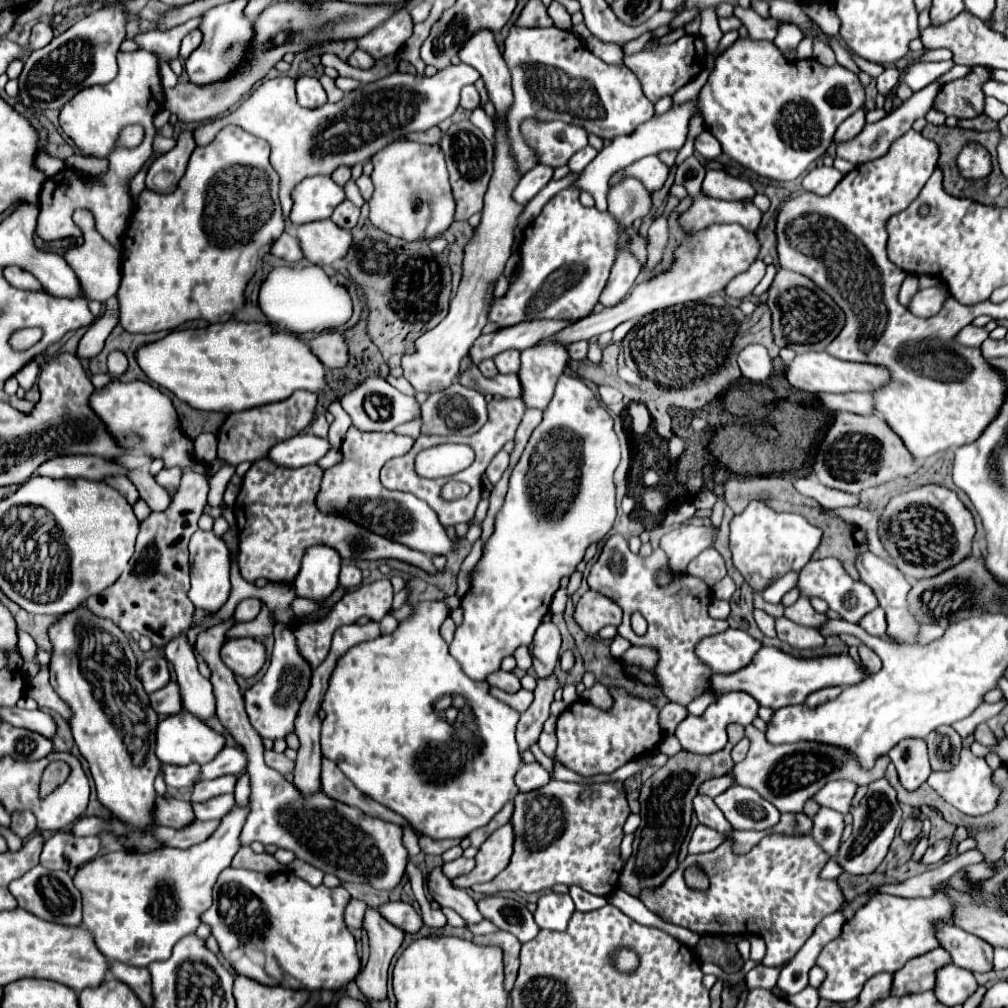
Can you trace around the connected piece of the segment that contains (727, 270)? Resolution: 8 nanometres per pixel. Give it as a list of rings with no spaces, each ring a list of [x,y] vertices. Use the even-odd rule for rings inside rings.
[[[711,224],[709,228],[699,230],[687,242],[683,242],[681,248],[677,248],[671,270],[667,270],[659,276],[653,276],[647,282],[641,282],[639,286],[633,288],[633,292],[621,304],[617,304],[613,308],[603,308],[599,314],[581,318],[573,326],[555,334],[553,340],[561,342],[561,344],[589,340],[603,332],[615,330],[619,324],[623,324],[627,320],[643,318],[651,312],[657,312],[661,308],[669,308],[675,304],[699,301],[713,292],[719,292],[721,288],[725,288],[725,284],[729,284],[729,280],[733,276],[745,272],[757,258],[757,252],[759,252],[759,242],[753,232],[747,232],[739,224]]]

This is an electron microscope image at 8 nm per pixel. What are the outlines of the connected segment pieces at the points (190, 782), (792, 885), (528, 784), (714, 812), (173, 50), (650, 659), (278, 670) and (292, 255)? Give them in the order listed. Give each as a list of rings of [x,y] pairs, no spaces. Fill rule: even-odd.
[[[163,764],[161,770],[165,772],[165,784],[173,788],[193,788],[199,782],[199,764],[187,764],[187,766],[167,766]]]
[[[769,834],[765,836],[757,846],[753,846],[745,854],[733,852],[733,842],[725,842],[713,852],[687,856],[677,870],[667,878],[667,882],[657,889],[643,890],[640,901],[651,912],[659,914],[663,920],[673,922],[677,926],[685,926],[695,932],[707,932],[715,936],[737,936],[737,934],[757,934],[765,940],[766,954],[762,960],[765,966],[781,966],[787,960],[791,960],[801,946],[807,942],[807,938],[813,934],[815,926],[831,912],[837,912],[843,904],[843,894],[835,880],[821,880],[819,870],[829,860],[821,848],[817,848],[815,840],[809,834]],[[697,864],[709,878],[709,890],[695,892],[685,886],[683,874],[689,866]]]
[[[531,762],[531,764],[523,764],[521,770],[515,774],[515,784],[521,792],[529,792],[529,790],[537,790],[541,786],[545,786],[551,780],[549,772],[539,764],[539,762]]]
[[[697,794],[693,800],[693,808],[695,808],[695,814],[701,824],[705,824],[717,832],[733,832],[733,826],[725,820],[725,816],[721,816],[721,810],[717,808],[717,804],[711,798]]]
[[[193,18],[193,20],[187,20],[185,24],[179,24],[177,28],[169,28],[169,32],[143,32],[143,34],[137,34],[133,40],[139,48],[145,48],[145,50],[151,50],[155,52],[161,60],[171,60],[171,58],[177,58],[179,56],[179,44],[183,40],[183,36],[195,28],[199,28],[201,24],[201,18]]]
[[[631,646],[623,656],[621,656],[623,664],[629,666],[637,666],[637,668],[653,668],[653,664],[657,662],[657,654],[651,648],[635,648]]]
[[[275,626],[273,636],[275,636],[275,648],[273,648],[269,670],[255,686],[251,686],[251,690],[245,692],[245,710],[253,728],[261,736],[271,740],[285,738],[285,734],[293,730],[293,720],[297,716],[299,704],[305,698],[305,692],[309,688],[309,678],[311,678],[309,664],[297,654],[293,634],[283,626]]]
[[[283,234],[271,248],[271,254],[277,256],[277,258],[283,258],[287,262],[299,262],[303,260],[303,252],[301,252],[301,246],[297,244],[297,238],[291,236],[291,234]]]

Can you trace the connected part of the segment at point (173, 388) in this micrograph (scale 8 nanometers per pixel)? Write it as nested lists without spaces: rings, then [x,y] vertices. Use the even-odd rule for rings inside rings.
[[[229,320],[205,330],[177,330],[163,340],[143,346],[135,354],[143,372],[159,386],[197,410],[241,412],[289,398],[297,390],[323,392],[327,388],[325,364],[293,334],[277,334],[269,324]]]

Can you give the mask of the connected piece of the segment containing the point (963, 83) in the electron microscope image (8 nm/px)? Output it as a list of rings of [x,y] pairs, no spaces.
[[[975,66],[969,76],[945,84],[935,98],[933,108],[955,118],[975,118],[983,114],[985,96],[981,92],[981,84],[985,80],[989,80],[989,68]]]

